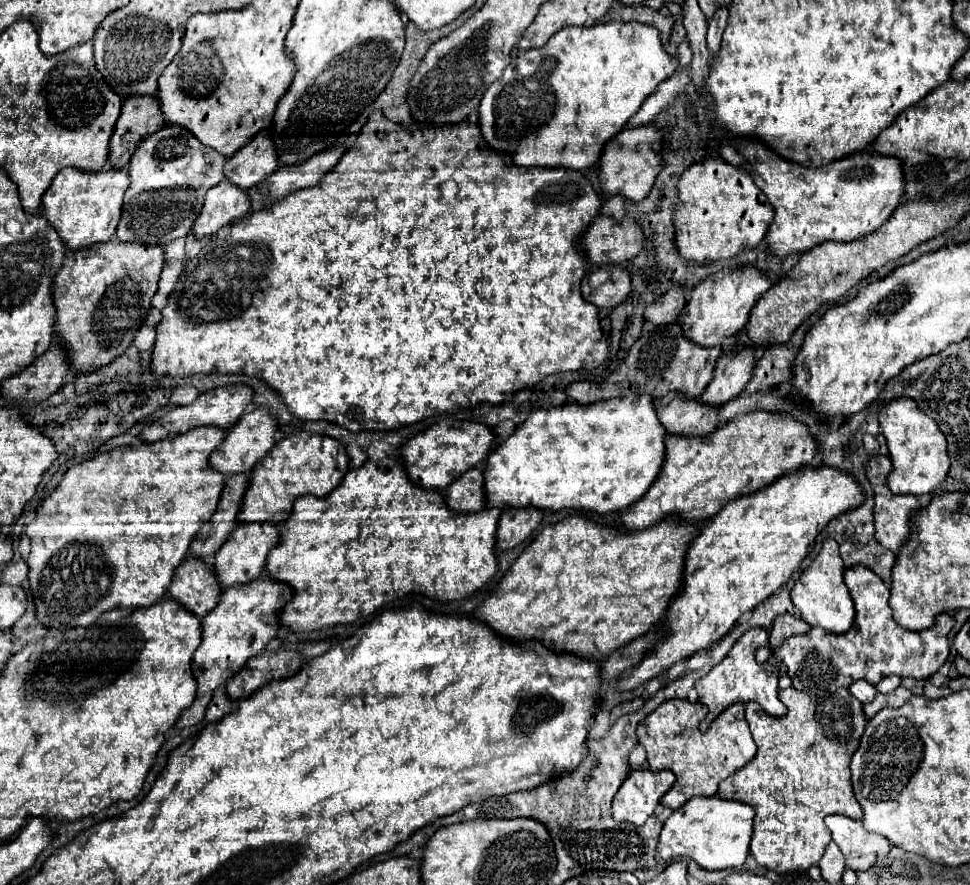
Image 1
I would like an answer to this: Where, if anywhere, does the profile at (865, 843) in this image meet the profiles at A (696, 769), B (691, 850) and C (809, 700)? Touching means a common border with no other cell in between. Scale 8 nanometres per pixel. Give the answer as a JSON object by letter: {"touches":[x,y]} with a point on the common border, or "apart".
{"A":"apart","B":"apart","C":{"touches":[839,814]}}

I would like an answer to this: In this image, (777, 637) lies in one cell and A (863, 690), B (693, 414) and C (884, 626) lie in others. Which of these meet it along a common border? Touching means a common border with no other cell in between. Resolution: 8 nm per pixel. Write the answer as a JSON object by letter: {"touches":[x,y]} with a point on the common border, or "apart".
{"A":"apart","B":"apart","C":{"touches":[792,636]}}

